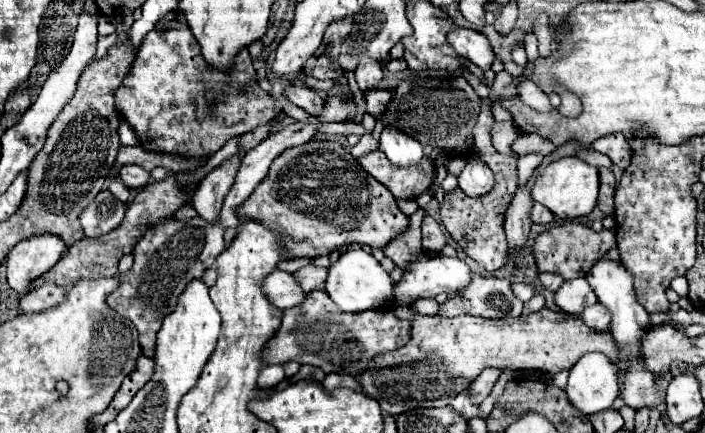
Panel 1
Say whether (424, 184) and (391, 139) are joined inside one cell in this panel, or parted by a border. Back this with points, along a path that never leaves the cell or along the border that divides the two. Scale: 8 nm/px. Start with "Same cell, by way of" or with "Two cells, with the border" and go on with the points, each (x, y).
Two cells, with the border (379, 148), (386, 154), (391, 164), (398, 165), (399, 168), (419, 165), (424, 160), (425, 155)

